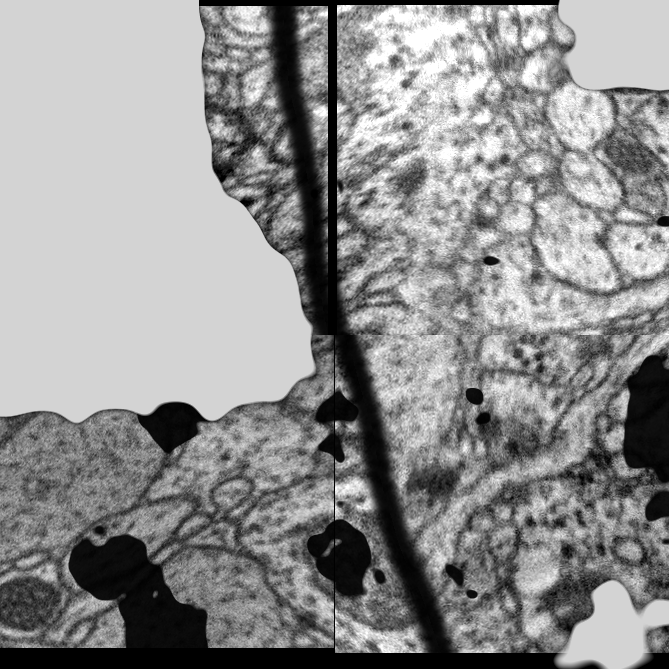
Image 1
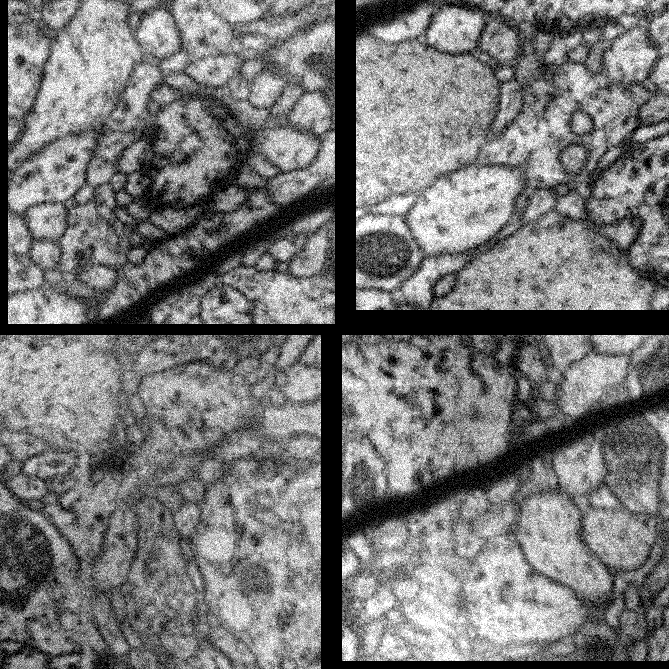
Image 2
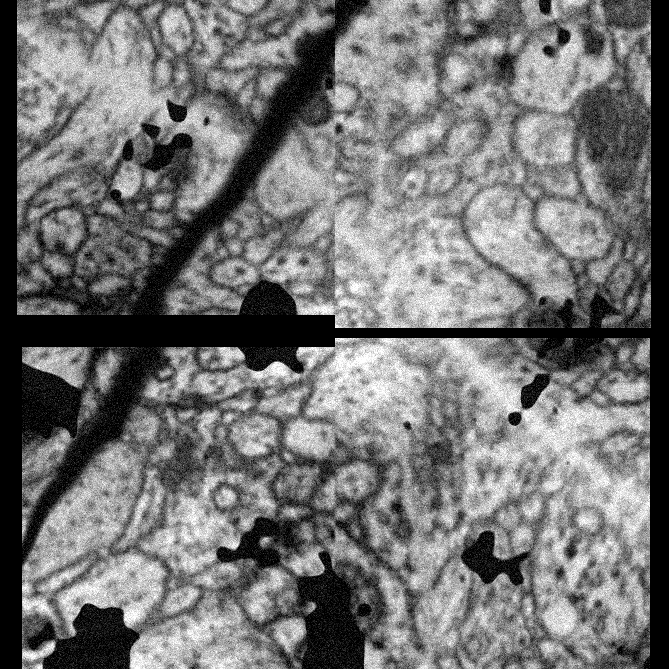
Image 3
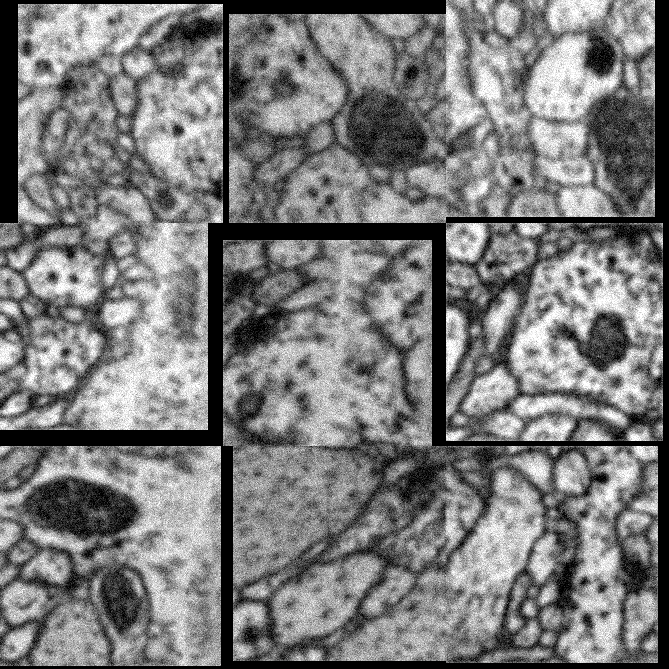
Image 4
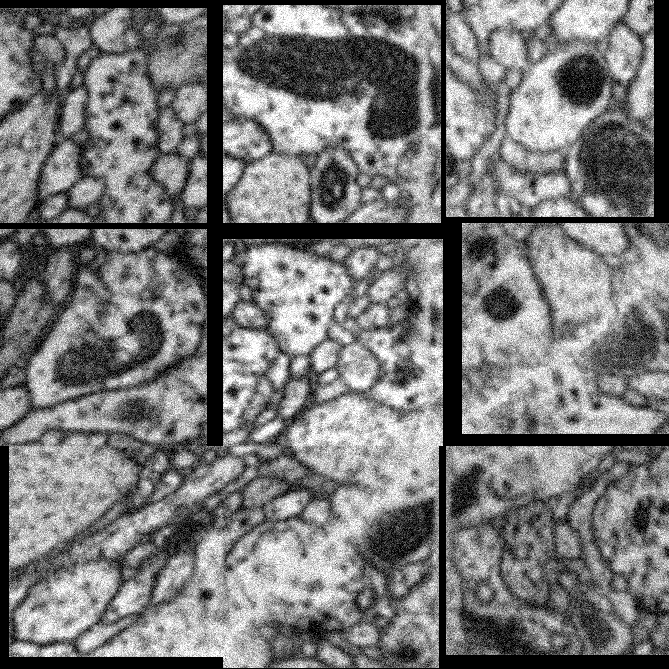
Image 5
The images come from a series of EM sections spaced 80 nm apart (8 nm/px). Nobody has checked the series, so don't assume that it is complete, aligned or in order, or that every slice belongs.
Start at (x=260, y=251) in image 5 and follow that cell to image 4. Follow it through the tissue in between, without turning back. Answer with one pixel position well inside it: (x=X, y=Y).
(x=63, y=277)

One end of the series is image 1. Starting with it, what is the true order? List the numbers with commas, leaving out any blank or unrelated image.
1, 2, 3, 4, 5

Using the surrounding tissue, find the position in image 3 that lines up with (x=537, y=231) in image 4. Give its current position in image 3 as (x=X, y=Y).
(x=140, y=236)

